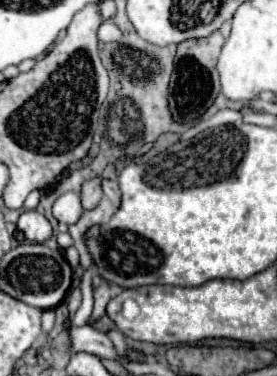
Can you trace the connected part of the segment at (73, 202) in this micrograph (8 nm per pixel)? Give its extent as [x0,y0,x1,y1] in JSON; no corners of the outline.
[52,193,84,223]

